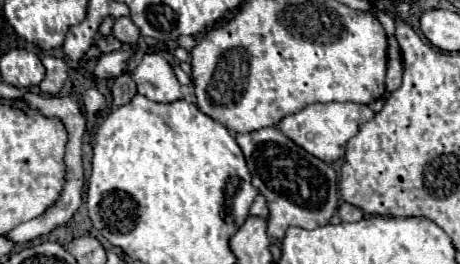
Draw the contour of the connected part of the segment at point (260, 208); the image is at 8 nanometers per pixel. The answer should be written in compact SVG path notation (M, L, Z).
M258 195L258 197L254 199L254 205L252 205L252 209L250 209L250 215L254 215L254 217L262 217L262 219L266 219L266 217L268 217L266 199L264 199L262 195Z

